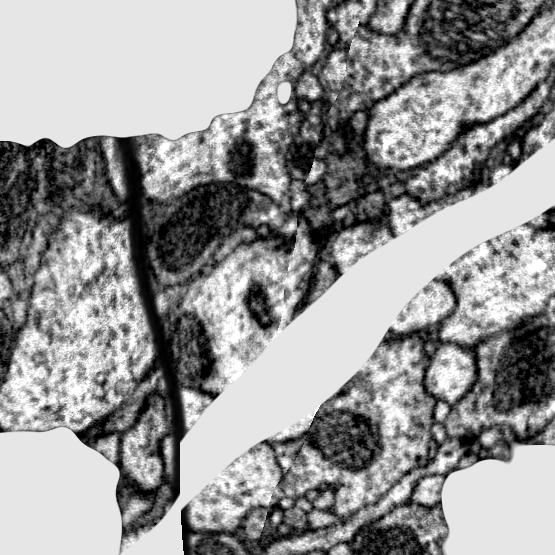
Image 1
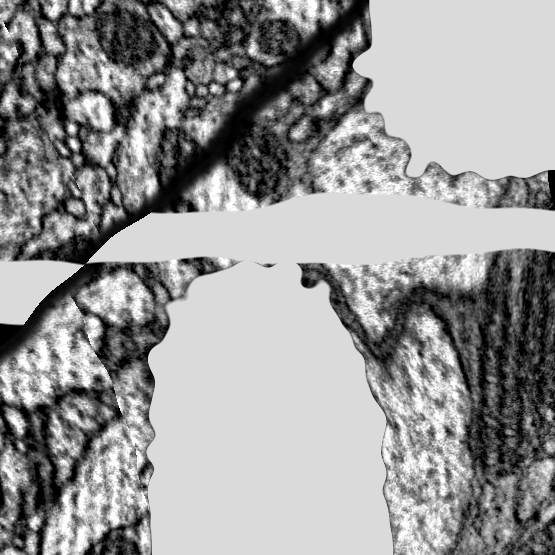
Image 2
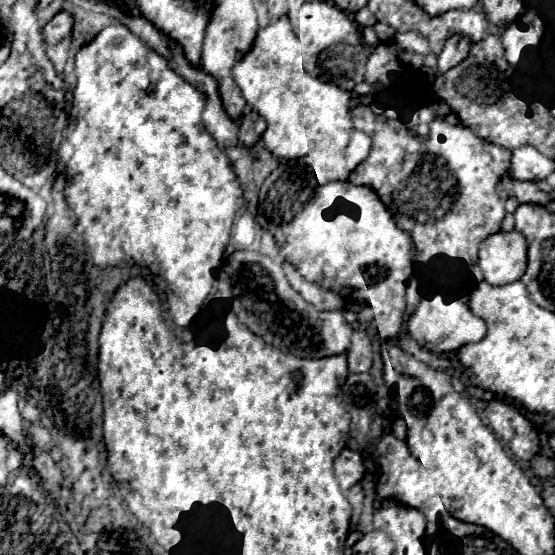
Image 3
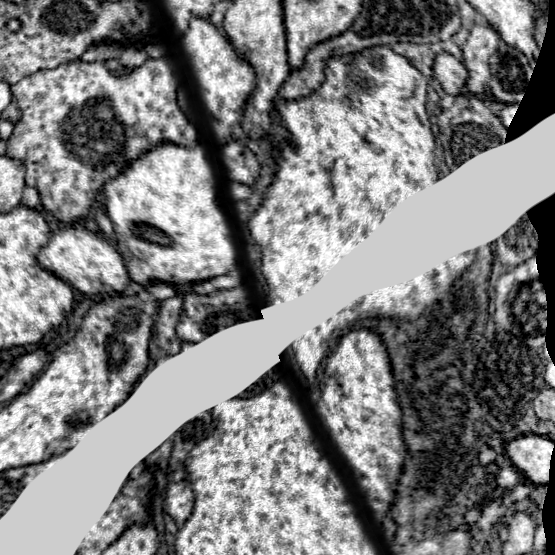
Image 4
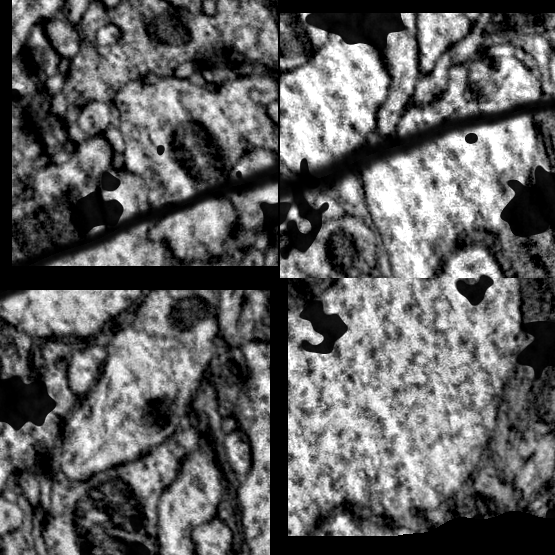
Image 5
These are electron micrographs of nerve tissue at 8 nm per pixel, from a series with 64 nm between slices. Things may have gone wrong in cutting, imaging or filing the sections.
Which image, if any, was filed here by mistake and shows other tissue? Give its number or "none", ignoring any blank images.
none

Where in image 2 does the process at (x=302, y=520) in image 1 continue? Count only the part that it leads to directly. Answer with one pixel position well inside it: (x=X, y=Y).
(x=224, y=73)

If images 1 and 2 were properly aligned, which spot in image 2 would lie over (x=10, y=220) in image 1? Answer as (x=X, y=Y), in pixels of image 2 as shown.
(x=540, y=283)

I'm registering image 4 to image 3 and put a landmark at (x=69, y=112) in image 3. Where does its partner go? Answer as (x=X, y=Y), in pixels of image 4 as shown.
(x=435, y=135)

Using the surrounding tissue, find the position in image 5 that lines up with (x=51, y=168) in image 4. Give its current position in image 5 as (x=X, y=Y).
(x=172, y=189)

